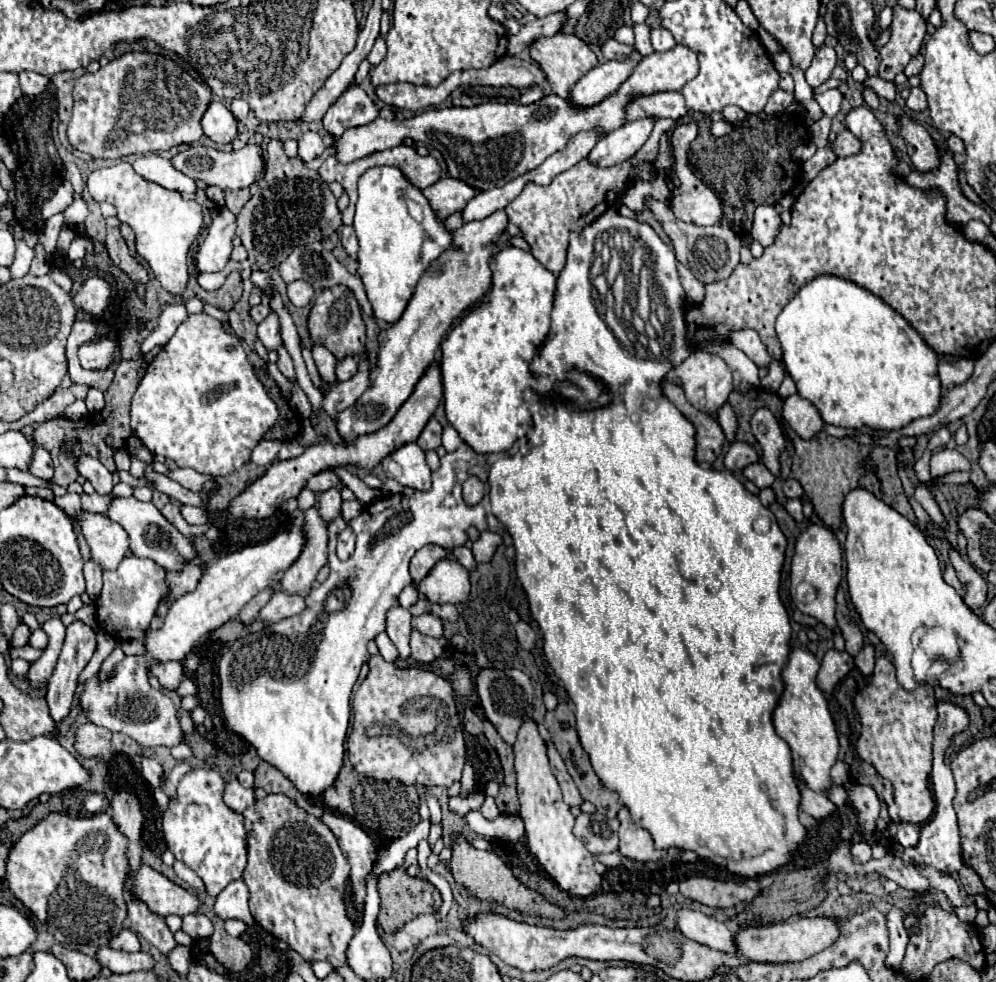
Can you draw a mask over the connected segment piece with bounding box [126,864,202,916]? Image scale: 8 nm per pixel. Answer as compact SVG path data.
M146 864L136 872L134 878L126 880L126 890L134 892L140 900L148 904L152 912L160 916L186 916L194 914L202 906L202 900L198 896L190 894L188 890L174 884Z

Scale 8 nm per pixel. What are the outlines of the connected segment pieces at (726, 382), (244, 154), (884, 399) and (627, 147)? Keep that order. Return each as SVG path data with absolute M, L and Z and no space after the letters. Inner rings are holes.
M692 352L678 368L676 368L678 378L682 380L682 388L686 392L688 402L708 414L714 414L726 400L728 394L732 392L732 372L728 368L728 364L714 354L706 354L706 352Z
M256 142L246 144L238 152L222 152L222 150L212 150L212 148L204 148L204 146L190 146L188 150L174 156L172 164L176 170L184 172L186 176L204 180L208 186L218 186L222 190L226 190L226 188L230 188L230 190L250 188L254 182L262 180L264 172L266 172L262 148Z
M822 274L822 276L814 278L812 282L808 282L804 288L800 288L800 292L780 312L780 316L776 320L776 332L778 332L778 340L782 344L782 362L786 364L788 374L796 382L798 394L816 406L816 410L822 414L826 424L834 424L834 426L842 426L842 428L870 426L870 428L880 428L880 430L890 432L890 430L900 430L900 428L908 426L916 418L934 414L938 404L940 404L942 388L940 388L940 380L938 380L938 368L936 368L938 366L938 356L936 356L936 352L920 338L920 334L894 308L890 308L876 294L868 292L866 288L860 288L858 284L854 284L850 280L830 276L830 274Z
M652 118L622 124L594 146L594 150L588 154L588 160L596 162L598 166L612 166L632 158L648 140L654 124L656 120Z

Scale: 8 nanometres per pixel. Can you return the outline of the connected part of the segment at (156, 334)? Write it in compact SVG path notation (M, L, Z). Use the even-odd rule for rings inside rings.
M178 300L178 302L170 302L170 304L164 304L164 308L160 310L160 318L158 318L158 326L156 330L144 340L144 344L140 346L140 354L144 356L146 352L150 352L154 346L160 346L160 344L166 344L170 340L170 336L176 332L178 324L184 322L188 316L184 304Z

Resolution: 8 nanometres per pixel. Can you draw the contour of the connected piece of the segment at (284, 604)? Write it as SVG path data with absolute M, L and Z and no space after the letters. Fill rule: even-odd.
M276 592L272 596L272 600L260 610L260 620L266 622L278 622L282 618L290 618L290 616L298 616L306 610L306 598L304 596L292 596L288 592Z

